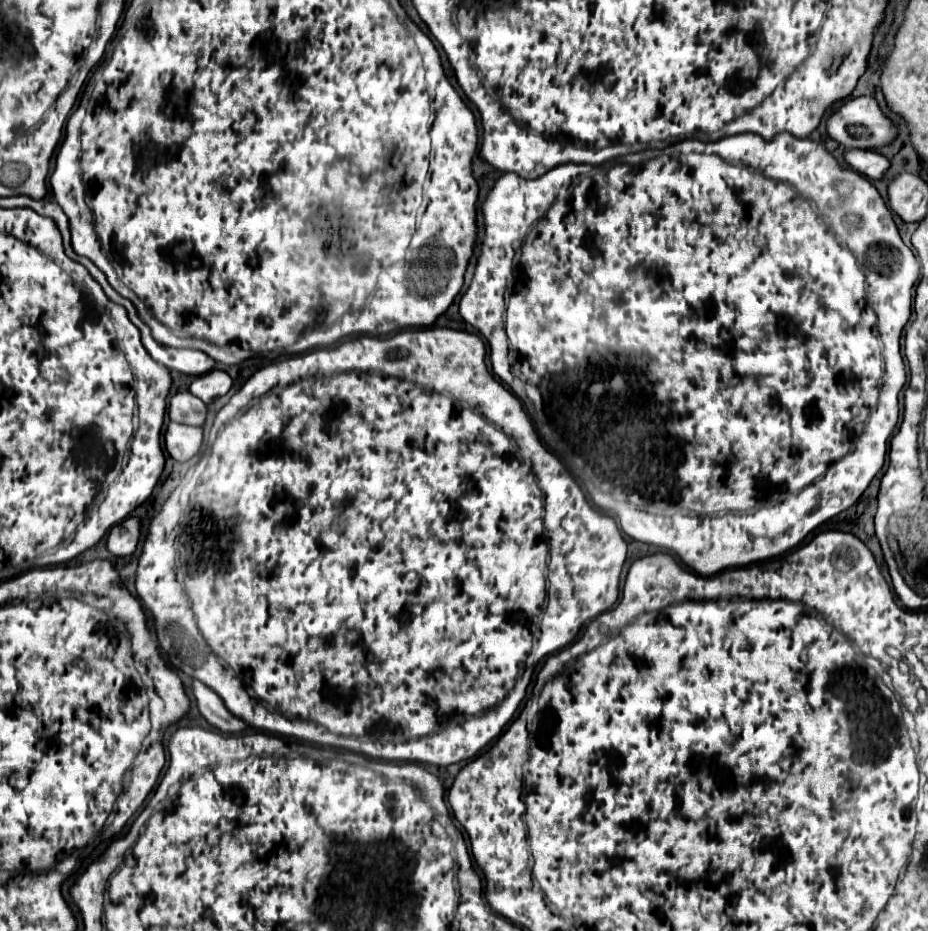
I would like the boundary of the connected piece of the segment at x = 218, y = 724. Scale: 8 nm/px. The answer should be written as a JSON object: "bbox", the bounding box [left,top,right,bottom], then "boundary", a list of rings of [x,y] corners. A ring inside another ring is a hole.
{"bbox":[192,681,248,733],"boundary":[[[192,681],[192,691],[194,697],[198,699],[198,709],[202,713],[202,717],[216,729],[224,731],[224,733],[242,733],[248,729],[248,725],[244,721],[240,721],[240,717],[236,719],[224,705],[224,701],[220,701],[220,697],[208,689],[204,683],[200,681]]]}

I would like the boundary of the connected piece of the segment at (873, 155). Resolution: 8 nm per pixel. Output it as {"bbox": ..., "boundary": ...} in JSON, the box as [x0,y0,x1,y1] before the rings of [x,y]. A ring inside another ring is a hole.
{"bbox":[844,149,890,179],"boundary":[[[846,149],[844,159],[848,165],[862,173],[868,179],[882,179],[884,173],[890,169],[890,161],[880,155],[878,151],[868,151],[868,149]]]}

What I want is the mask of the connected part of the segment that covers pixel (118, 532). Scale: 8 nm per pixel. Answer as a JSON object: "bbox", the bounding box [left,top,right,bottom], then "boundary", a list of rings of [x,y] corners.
{"bbox":[106,517,140,557],"boundary":[[[128,517],[122,523],[112,527],[106,547],[112,555],[124,557],[124,555],[132,555],[136,551],[138,541],[140,541],[140,519]]]}

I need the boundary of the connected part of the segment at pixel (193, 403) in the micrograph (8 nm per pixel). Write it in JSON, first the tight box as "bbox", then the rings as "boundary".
{"bbox":[168,391,206,427],"boundary":[[[182,391],[172,397],[168,415],[176,423],[202,427],[206,421],[206,405],[204,405],[204,401],[194,397],[190,391]]]}

